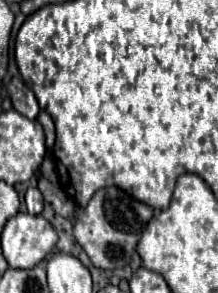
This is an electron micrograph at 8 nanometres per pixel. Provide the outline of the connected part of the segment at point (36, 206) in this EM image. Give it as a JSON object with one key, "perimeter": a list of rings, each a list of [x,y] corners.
{"perimeter":[[[30,187],[26,191],[26,207],[30,215],[42,215],[44,201],[42,201],[42,193],[38,191],[38,187]]]}

